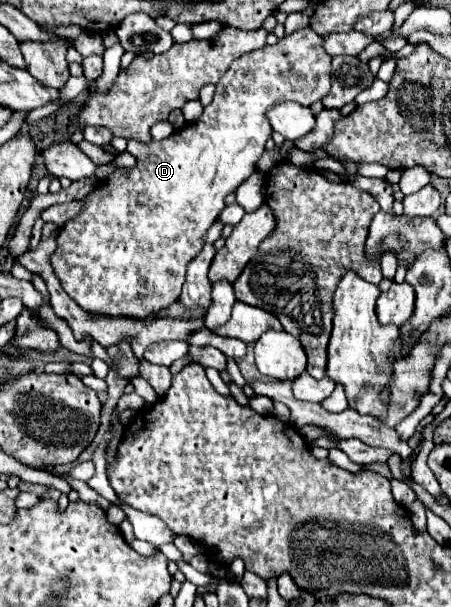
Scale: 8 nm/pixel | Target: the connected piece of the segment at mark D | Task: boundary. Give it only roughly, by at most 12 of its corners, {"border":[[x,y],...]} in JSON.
{"border":[[310,27],[238,57],[200,119],[110,173],[50,257],[88,313],[180,297],[268,111],[330,91]]}

